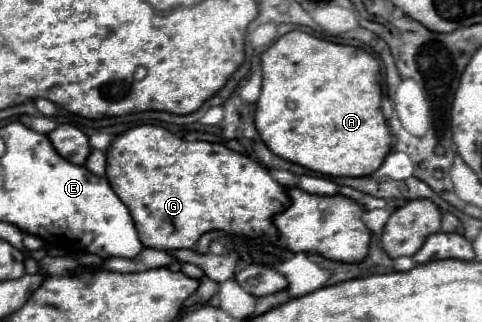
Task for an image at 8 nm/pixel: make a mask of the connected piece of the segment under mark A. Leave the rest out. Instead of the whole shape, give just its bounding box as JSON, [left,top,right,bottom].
[256,30,392,178]

